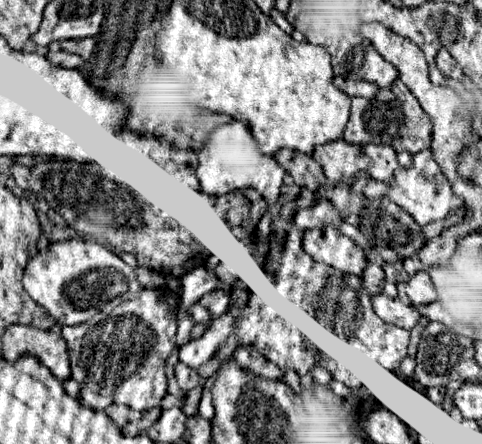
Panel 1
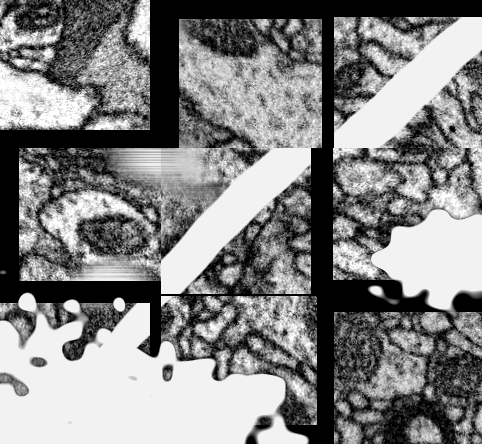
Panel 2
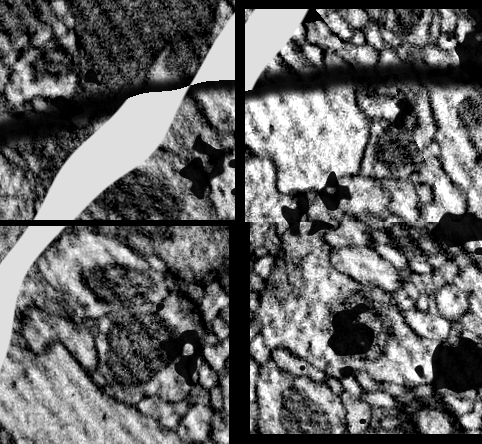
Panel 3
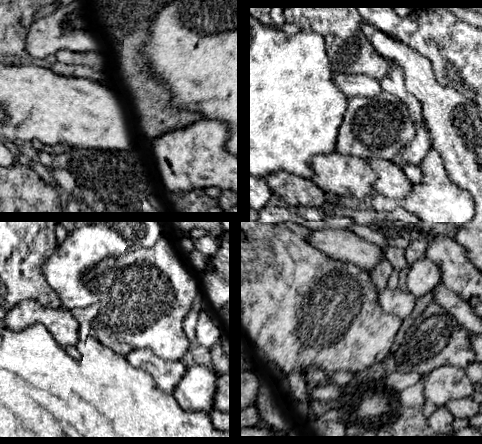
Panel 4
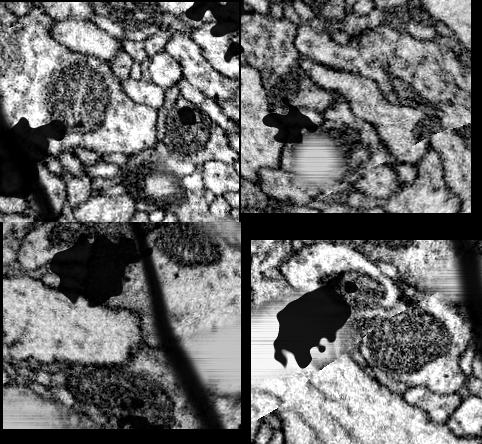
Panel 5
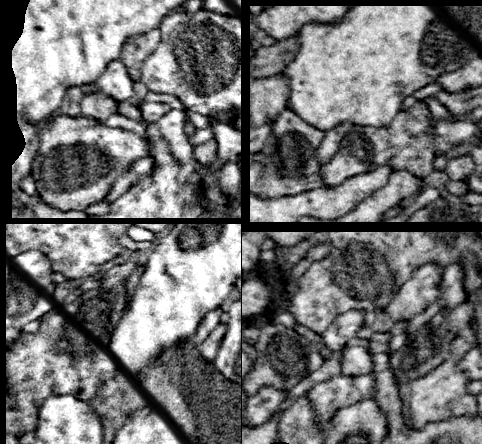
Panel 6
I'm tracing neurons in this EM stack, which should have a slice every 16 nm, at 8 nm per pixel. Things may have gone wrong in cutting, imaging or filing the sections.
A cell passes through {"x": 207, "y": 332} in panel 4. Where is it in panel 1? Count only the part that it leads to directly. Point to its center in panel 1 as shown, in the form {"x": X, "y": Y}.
{"x": 187, "y": 379}

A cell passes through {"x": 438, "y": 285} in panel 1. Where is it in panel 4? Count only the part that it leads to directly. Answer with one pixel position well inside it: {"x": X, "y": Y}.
{"x": 458, "y": 271}

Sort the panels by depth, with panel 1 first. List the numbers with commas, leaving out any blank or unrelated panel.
1, 6, 2, 3, 5, 4

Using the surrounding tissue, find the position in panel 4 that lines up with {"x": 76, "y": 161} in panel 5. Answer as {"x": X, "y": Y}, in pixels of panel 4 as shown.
{"x": 302, "y": 380}

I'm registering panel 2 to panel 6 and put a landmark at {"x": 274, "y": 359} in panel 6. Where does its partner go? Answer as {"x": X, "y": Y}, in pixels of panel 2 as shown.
{"x": 469, "y": 386}

